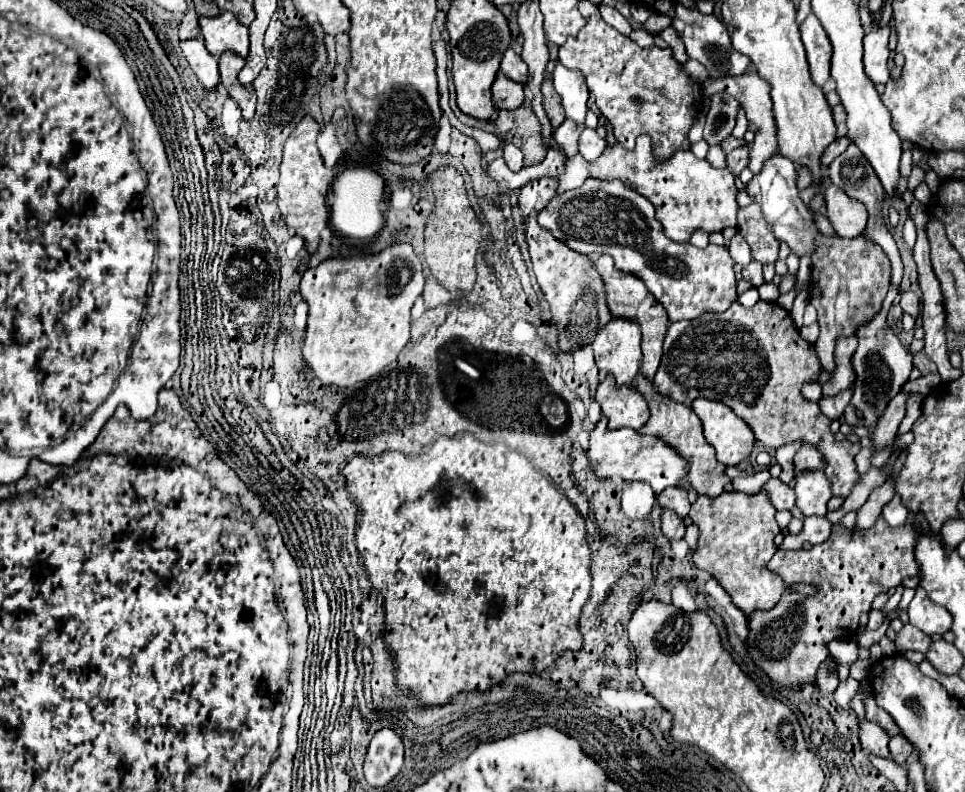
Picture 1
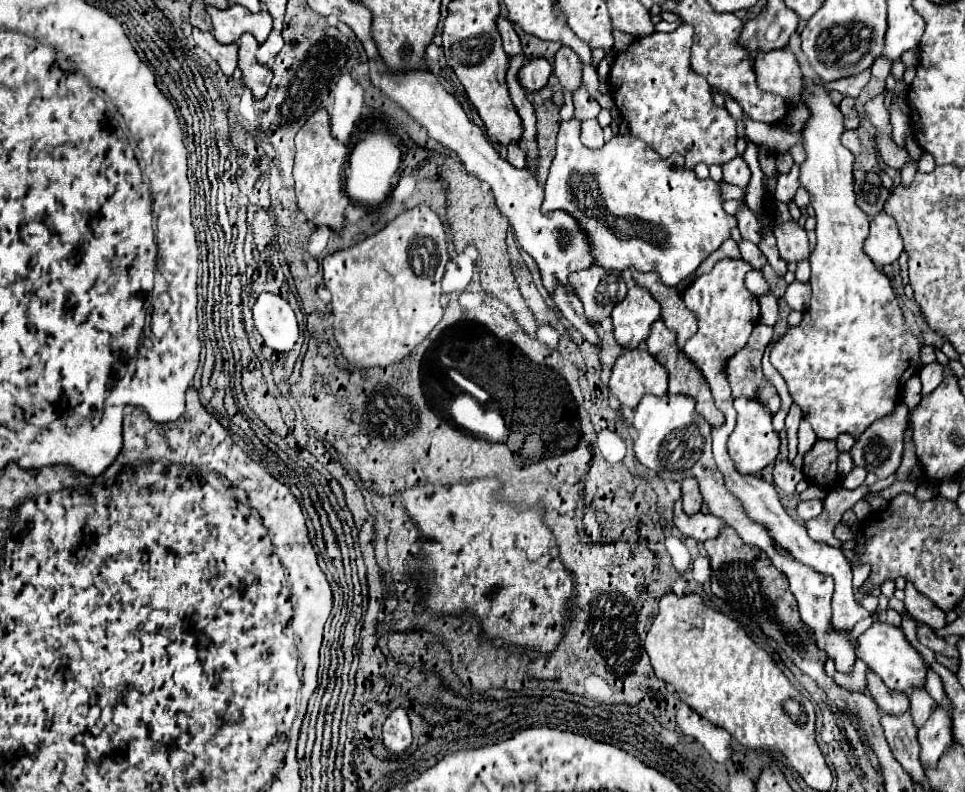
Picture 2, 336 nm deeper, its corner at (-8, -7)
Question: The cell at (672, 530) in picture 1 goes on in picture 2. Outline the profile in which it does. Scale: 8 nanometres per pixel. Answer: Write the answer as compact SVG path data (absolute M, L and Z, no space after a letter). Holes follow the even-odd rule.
M683 480L681 482L681 500L683 500L683 512L693 516L701 510L701 494L697 488L697 480Z

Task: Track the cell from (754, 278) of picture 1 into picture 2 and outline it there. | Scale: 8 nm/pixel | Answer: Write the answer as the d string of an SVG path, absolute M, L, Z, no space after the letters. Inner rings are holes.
M741 242L739 244L739 250L741 250L741 256L743 256L743 260L745 262L749 262L755 270L763 270L765 268L765 264L767 264L767 258L761 254L761 250L755 246L755 244L751 244L751 242Z

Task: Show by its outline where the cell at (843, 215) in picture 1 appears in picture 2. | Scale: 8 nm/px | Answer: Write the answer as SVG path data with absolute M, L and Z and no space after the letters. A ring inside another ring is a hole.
M879 212L877 216L869 218L869 224L869 236L865 240L867 256L875 266L893 264L903 252L903 240L899 236L895 220L889 214Z

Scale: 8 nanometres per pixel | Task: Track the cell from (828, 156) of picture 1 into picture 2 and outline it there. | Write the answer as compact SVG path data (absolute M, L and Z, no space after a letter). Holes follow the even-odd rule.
M845 130L845 134L841 136L841 142L845 148L849 148L853 152L853 156L859 156L861 152L861 142L857 136L857 130Z

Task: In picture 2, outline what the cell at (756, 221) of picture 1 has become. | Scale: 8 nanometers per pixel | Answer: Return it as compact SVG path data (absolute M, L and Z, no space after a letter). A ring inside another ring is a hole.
M783 222L773 228L779 254L785 262L799 262L809 258L809 242L805 230L797 222Z

